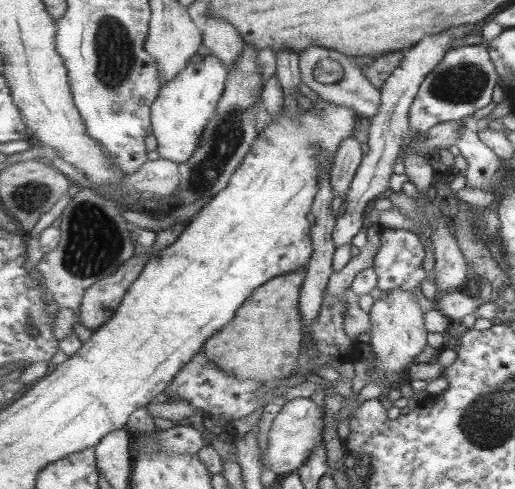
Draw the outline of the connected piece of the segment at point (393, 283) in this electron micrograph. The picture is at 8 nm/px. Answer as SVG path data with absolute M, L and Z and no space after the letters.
M384 228L382 232L382 245L376 256L375 270L378 275L378 291L396 290L402 288L408 292L414 291L416 286L426 279L426 270L422 268L426 260L426 248L420 236L408 230L393 230Z

